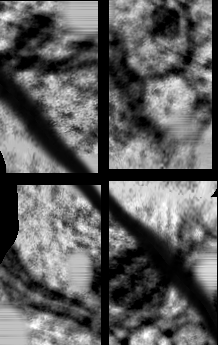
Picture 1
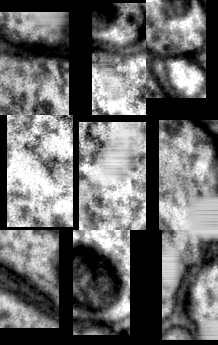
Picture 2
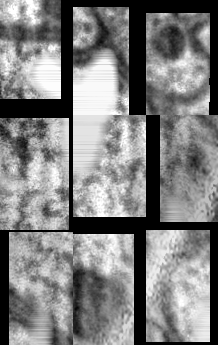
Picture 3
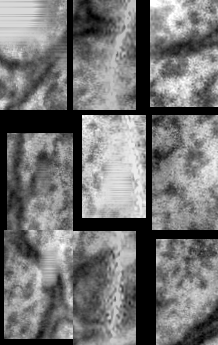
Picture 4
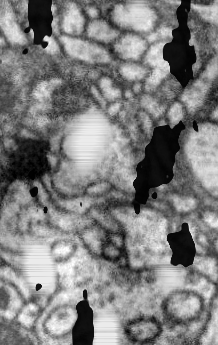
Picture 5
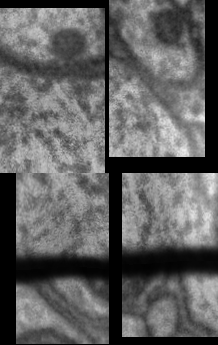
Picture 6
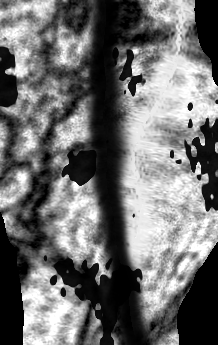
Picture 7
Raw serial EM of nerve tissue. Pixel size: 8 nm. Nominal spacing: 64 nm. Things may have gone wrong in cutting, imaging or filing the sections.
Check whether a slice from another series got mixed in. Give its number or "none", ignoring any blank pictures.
5

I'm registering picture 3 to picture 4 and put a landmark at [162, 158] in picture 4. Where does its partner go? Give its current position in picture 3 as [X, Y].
[50, 157]

